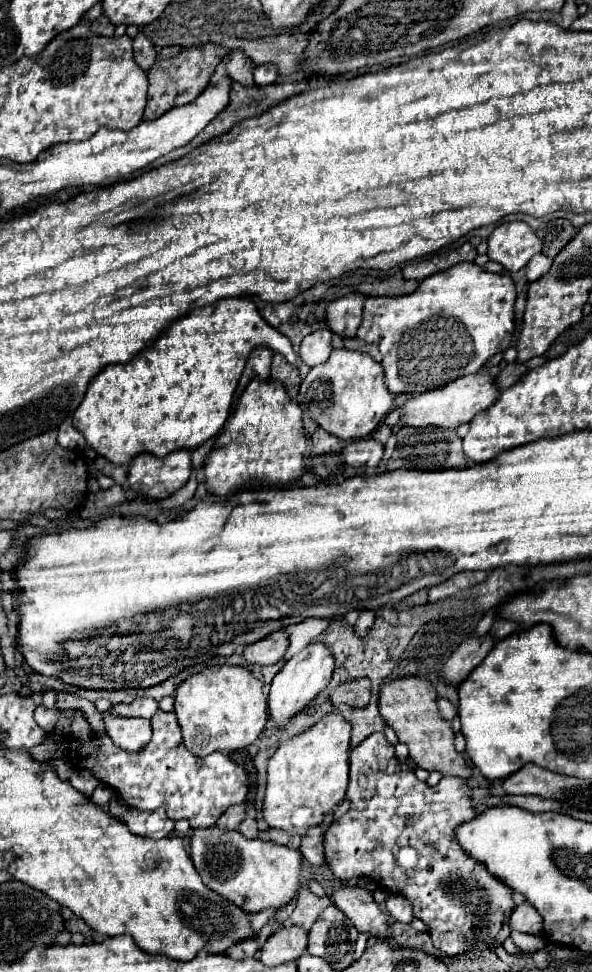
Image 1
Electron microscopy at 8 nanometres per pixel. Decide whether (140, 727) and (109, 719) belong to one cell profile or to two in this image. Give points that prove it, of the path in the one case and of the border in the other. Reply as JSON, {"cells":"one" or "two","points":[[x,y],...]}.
{"cells":"one","points":[[125,722]]}

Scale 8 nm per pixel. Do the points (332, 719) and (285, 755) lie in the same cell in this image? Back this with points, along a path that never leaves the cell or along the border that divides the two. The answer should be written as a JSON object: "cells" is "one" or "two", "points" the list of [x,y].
{"cells":"one","points":[[317,748]]}

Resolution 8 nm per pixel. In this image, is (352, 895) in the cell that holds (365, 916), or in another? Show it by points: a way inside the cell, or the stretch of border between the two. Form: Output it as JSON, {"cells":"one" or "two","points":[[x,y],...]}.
{"cells":"one","points":[[356,906]]}

